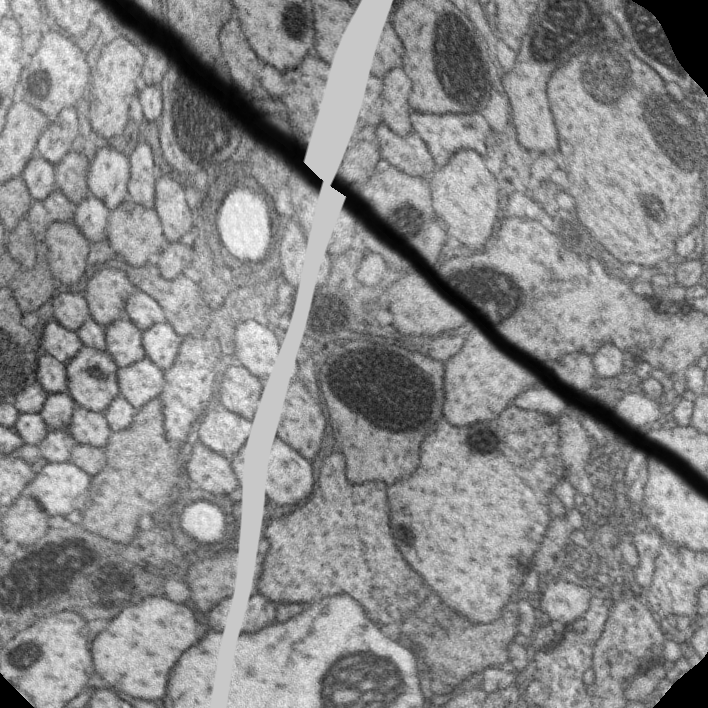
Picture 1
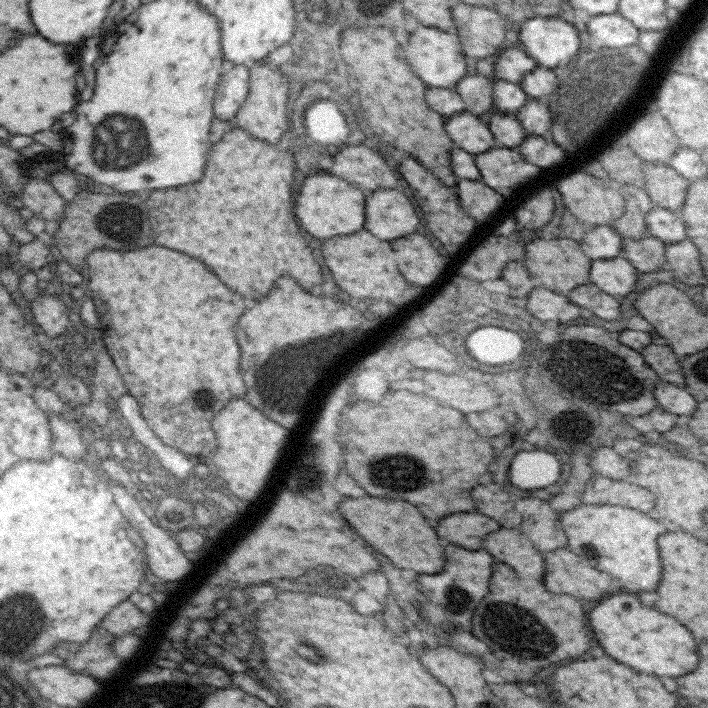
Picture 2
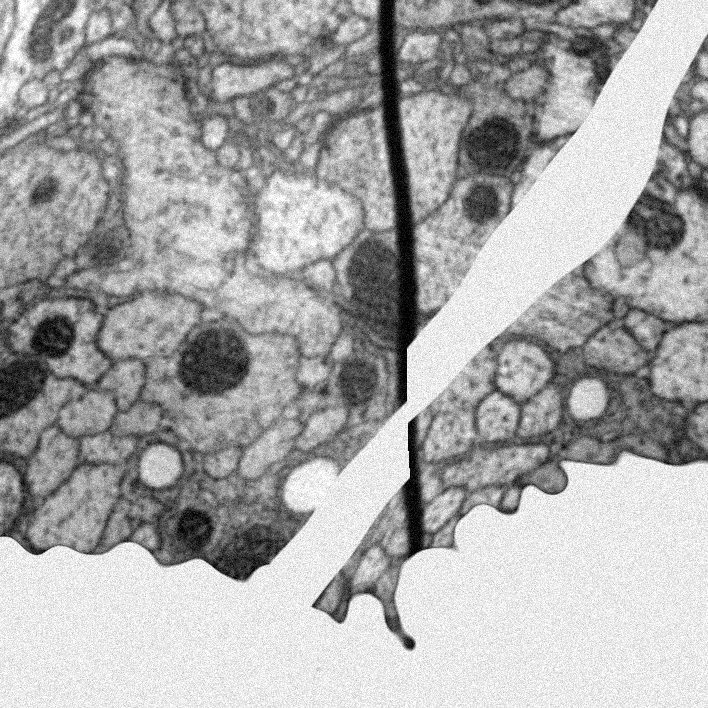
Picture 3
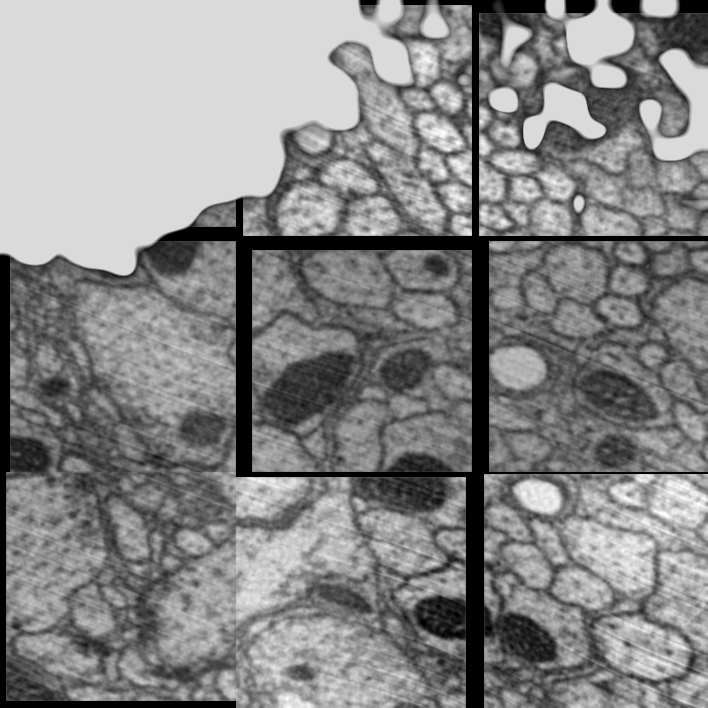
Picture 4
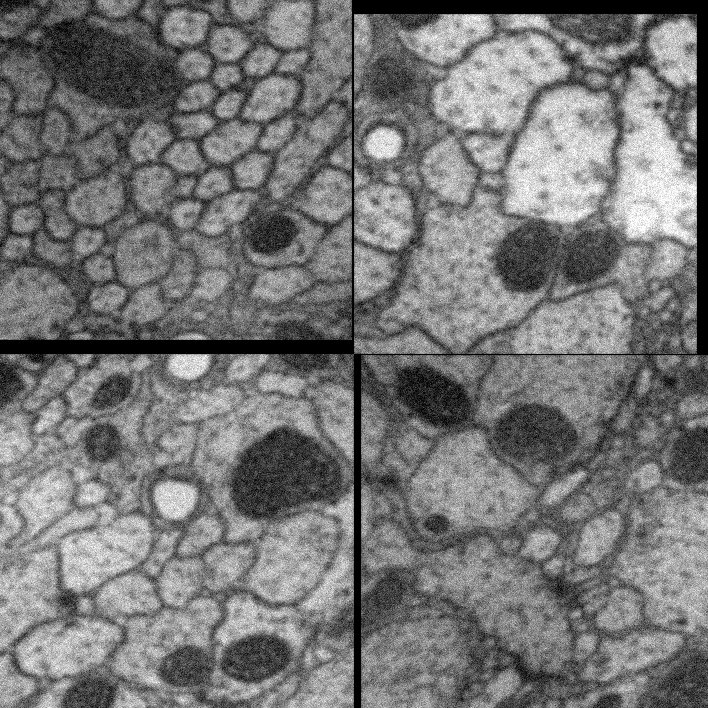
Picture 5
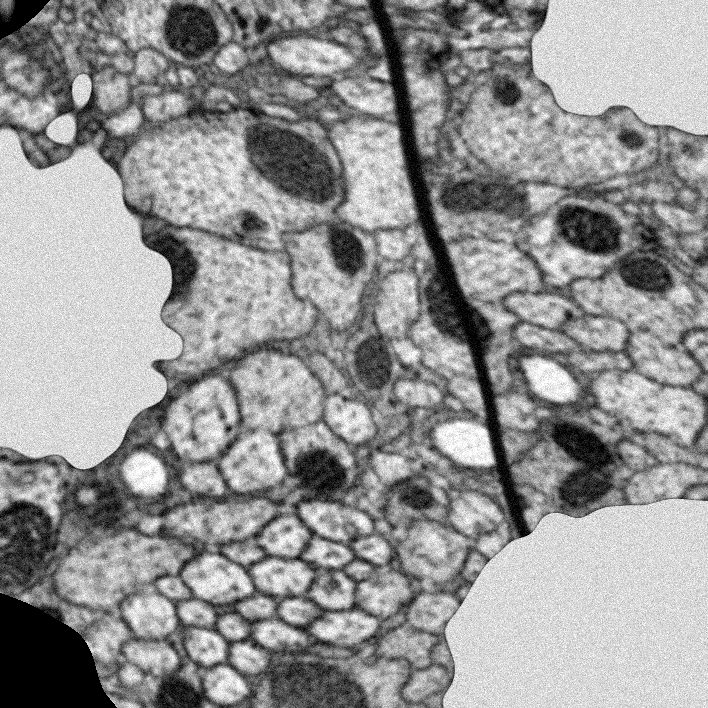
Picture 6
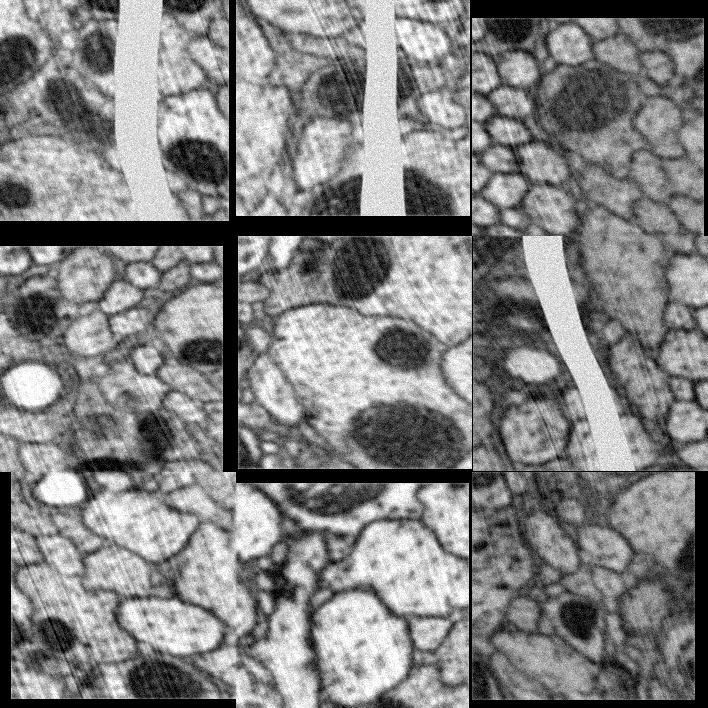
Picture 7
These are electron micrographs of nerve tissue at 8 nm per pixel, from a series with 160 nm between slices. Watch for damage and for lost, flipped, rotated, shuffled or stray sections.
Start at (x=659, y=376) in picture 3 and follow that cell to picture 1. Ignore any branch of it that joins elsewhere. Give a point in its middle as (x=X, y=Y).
(x=130, y=655)

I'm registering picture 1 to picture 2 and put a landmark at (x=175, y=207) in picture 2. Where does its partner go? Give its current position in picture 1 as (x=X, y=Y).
(x=387, y=589)

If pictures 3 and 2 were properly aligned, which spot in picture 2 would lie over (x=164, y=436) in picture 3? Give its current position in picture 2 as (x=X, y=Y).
(x=494, y=478)

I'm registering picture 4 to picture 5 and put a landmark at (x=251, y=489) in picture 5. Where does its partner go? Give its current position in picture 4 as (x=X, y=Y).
(x=427, y=487)

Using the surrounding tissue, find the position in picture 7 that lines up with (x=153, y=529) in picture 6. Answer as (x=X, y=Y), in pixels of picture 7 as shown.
(x=622, y=341)

